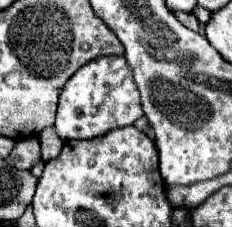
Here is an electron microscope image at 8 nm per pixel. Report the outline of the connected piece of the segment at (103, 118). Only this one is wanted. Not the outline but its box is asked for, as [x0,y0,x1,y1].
[55,55,141,141]

